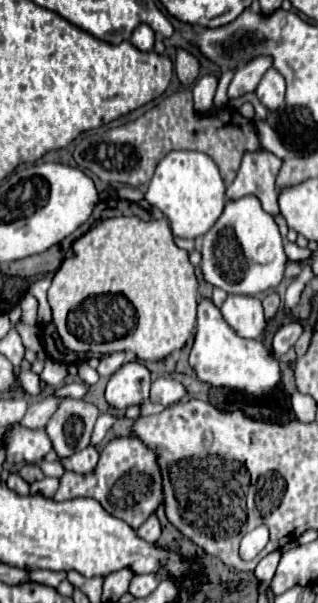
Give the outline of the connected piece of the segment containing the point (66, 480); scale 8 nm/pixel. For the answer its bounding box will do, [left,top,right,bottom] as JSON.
[54,436,162,530]

